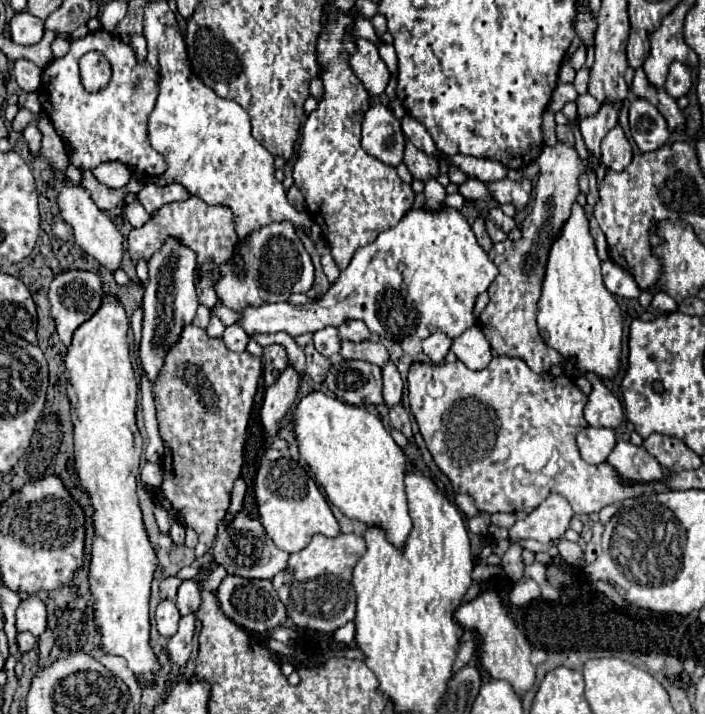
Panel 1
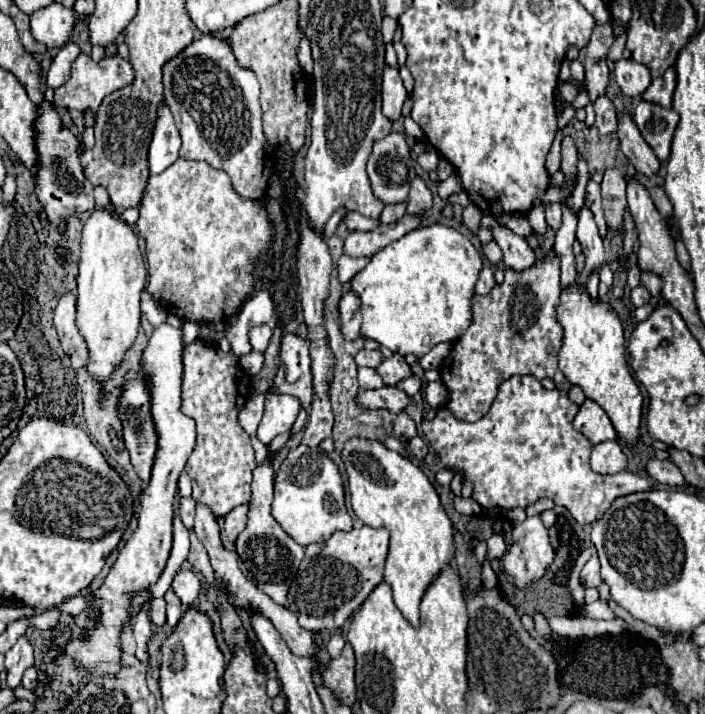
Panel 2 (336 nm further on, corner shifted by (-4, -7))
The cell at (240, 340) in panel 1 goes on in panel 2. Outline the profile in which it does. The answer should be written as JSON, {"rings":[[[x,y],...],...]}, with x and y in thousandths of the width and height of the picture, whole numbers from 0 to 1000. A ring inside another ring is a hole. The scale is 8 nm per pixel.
{"rings":[[[367,455],[367,458],[359,458],[356,466],[353,466],[353,478],[356,478],[356,486],[359,492],[376,492],[379,483],[382,483],[382,475],[384,475],[384,458],[382,455]]]}

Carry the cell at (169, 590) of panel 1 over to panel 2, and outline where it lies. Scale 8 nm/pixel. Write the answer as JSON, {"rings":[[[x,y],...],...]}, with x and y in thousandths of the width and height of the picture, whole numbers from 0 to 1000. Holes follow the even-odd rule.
{"rings":[[[223,836],[214,842],[214,853],[211,853],[211,864],[220,875],[234,875],[234,839]]]}

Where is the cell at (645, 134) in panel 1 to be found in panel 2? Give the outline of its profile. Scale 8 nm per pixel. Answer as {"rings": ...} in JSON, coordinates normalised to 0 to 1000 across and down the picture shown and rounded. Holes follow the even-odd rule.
{"rings":[[[909,141],[898,158],[898,169],[904,172],[912,195],[926,209],[932,223],[946,225],[952,214],[955,186],[963,175],[963,161],[955,153]]]}

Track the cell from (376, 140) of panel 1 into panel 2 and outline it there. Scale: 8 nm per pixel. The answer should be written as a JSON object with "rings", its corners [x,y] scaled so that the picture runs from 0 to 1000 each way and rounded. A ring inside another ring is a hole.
{"rings":[[[552,186],[529,203],[521,225],[521,245],[526,251],[532,276],[538,276],[543,284],[552,287],[577,279],[589,237],[572,186]]]}

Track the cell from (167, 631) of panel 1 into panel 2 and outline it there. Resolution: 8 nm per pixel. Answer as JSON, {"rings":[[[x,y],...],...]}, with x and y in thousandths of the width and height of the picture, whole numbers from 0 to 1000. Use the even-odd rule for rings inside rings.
{"rings":[[[240,825],[234,831],[234,842],[237,842],[237,881],[245,881],[245,878],[251,878],[257,861],[260,861],[260,850],[257,850],[254,836],[245,831],[245,825]]]}

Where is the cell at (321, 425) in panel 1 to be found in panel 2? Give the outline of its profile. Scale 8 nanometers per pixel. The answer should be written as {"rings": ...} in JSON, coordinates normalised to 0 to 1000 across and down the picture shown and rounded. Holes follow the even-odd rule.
{"rings":[[[501,612],[501,615],[495,615],[489,620],[489,626],[484,632],[484,643],[487,643],[492,674],[495,674],[495,693],[498,693],[501,718],[518,735],[532,738],[532,741],[546,738],[555,746],[552,777],[549,777],[549,786],[546,786],[546,814],[555,819],[560,847],[566,850],[572,864],[586,878],[591,878],[594,875],[594,842],[597,842],[603,825],[617,811],[623,797],[631,789],[643,786],[643,775],[645,775],[645,766],[643,766],[643,735],[640,735],[637,724],[631,721],[631,716],[626,713],[623,696],[620,696],[614,679],[609,676],[609,671],[603,668],[603,662],[591,651],[586,651],[577,640],[549,629],[540,618]],[[532,657],[538,660],[538,665],[529,662]]]}

